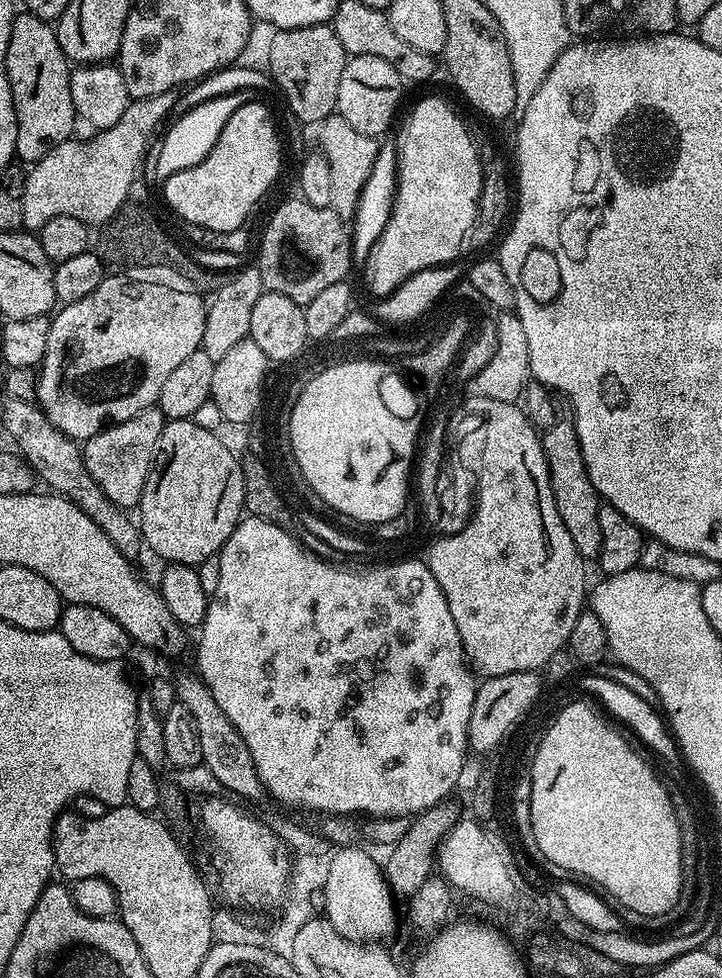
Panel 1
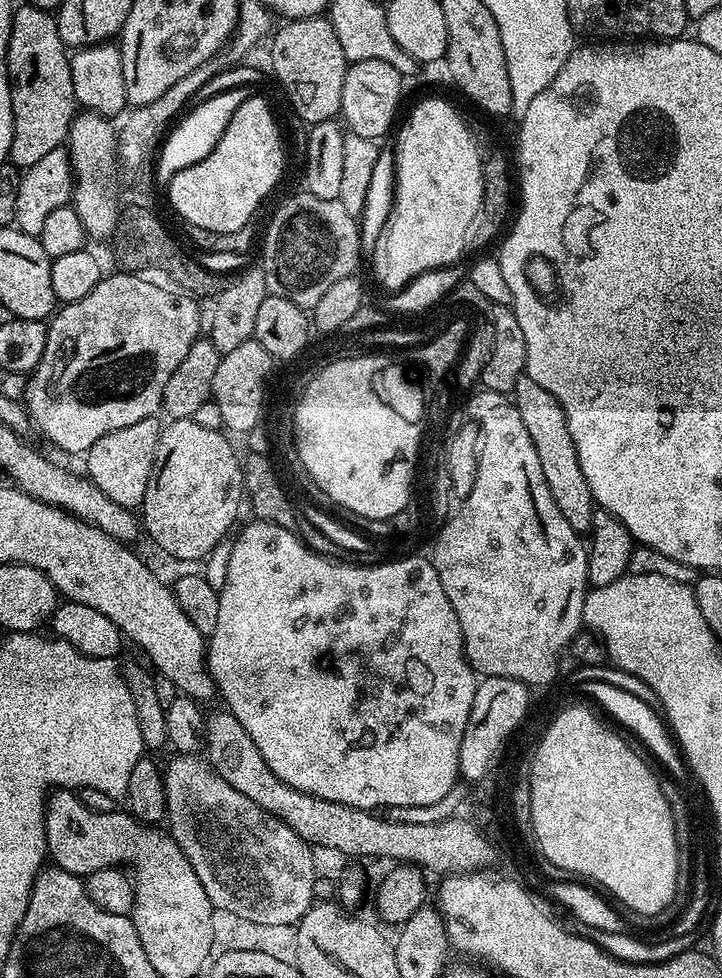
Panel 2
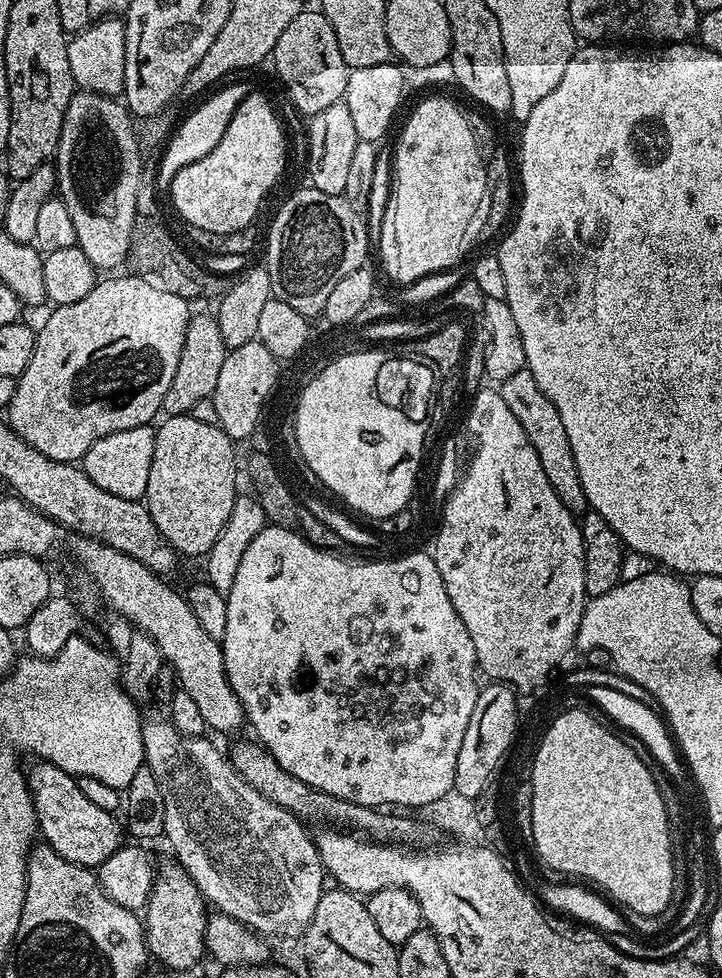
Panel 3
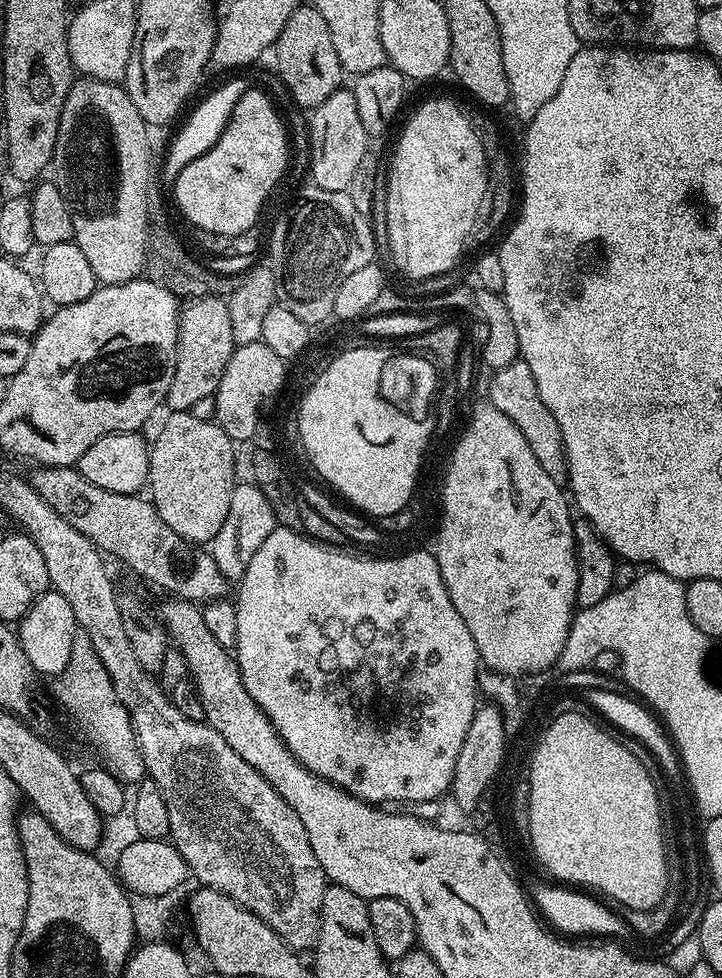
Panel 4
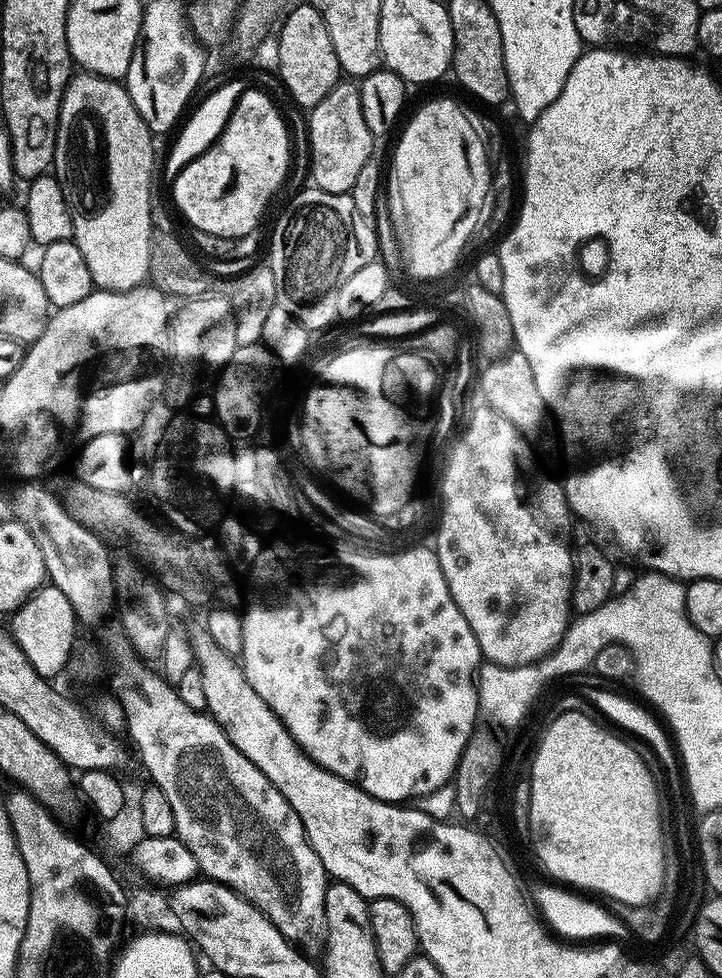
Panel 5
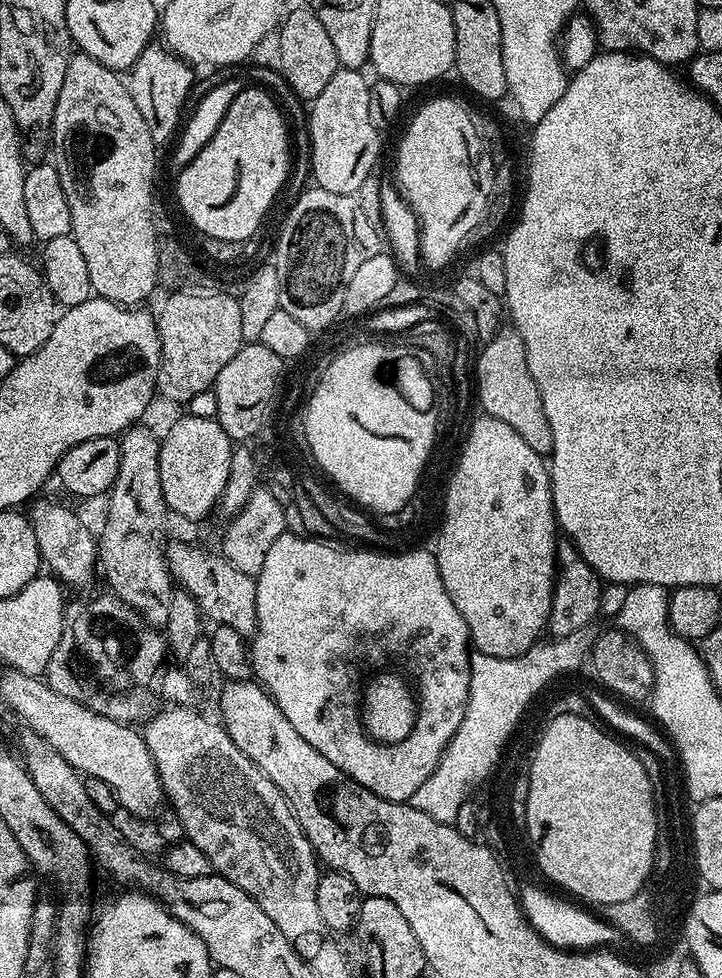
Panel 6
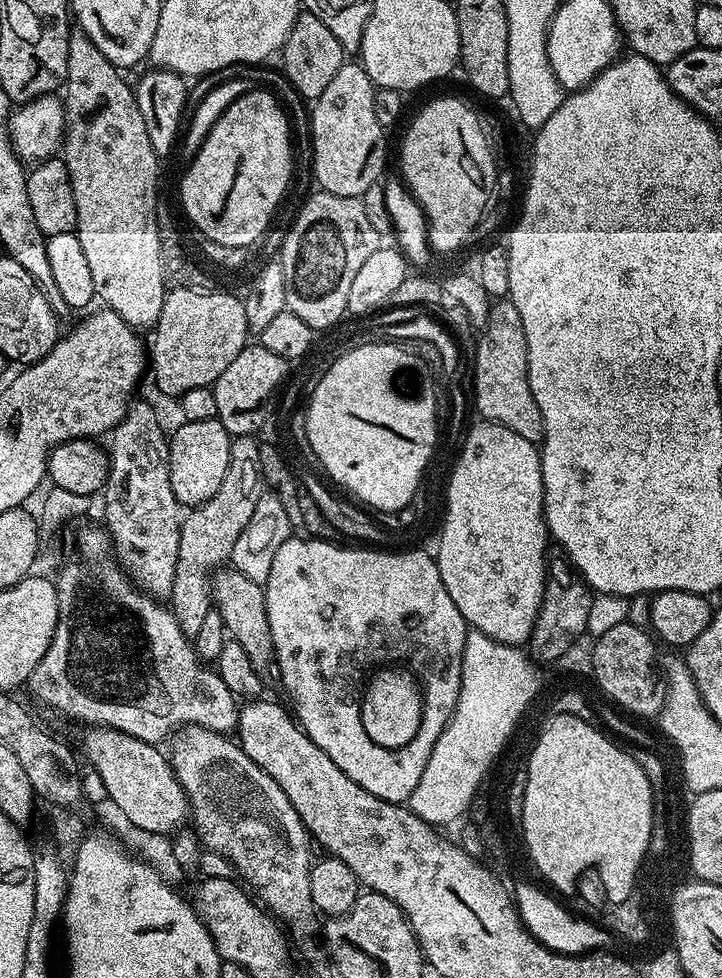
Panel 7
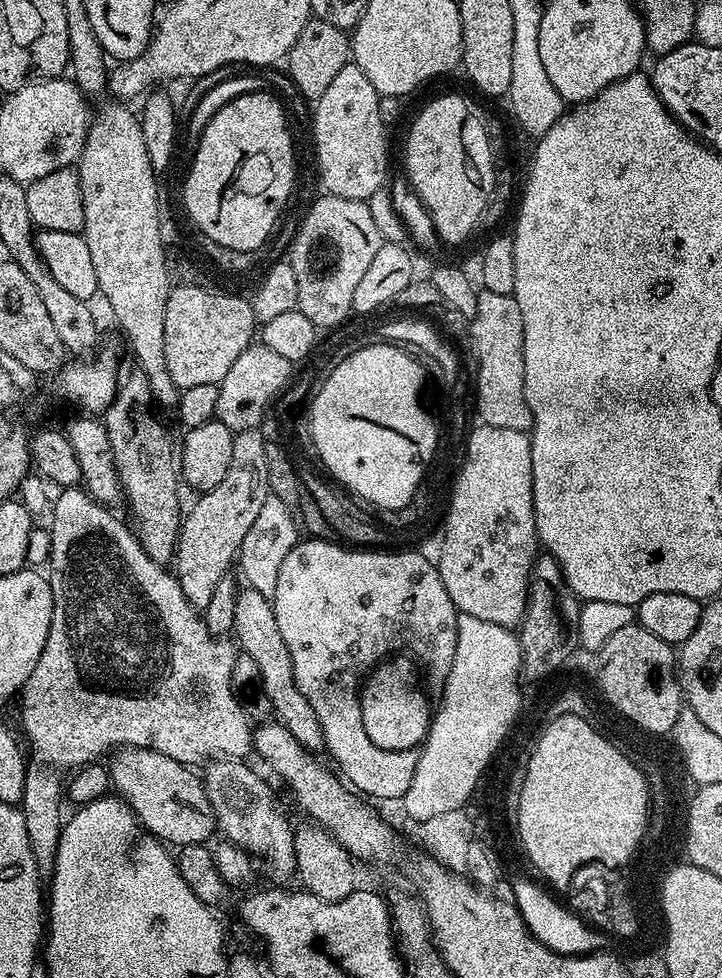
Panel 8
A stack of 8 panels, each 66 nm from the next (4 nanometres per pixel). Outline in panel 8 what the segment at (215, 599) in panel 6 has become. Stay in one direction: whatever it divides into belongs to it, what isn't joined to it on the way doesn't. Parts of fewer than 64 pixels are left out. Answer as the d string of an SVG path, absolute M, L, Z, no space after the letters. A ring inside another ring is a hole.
M249 586L239 589L234 606L234 640L243 651L258 662L258 674L262 674L262 690L272 704L275 719L298 738L302 747L316 754L325 747L324 731L320 729L318 718L314 714L314 706L306 702L306 694L298 690L298 682L294 682L294 665L290 662L290 650L286 650L286 642L278 631L278 618L274 618L272 601L263 597L258 590Z

